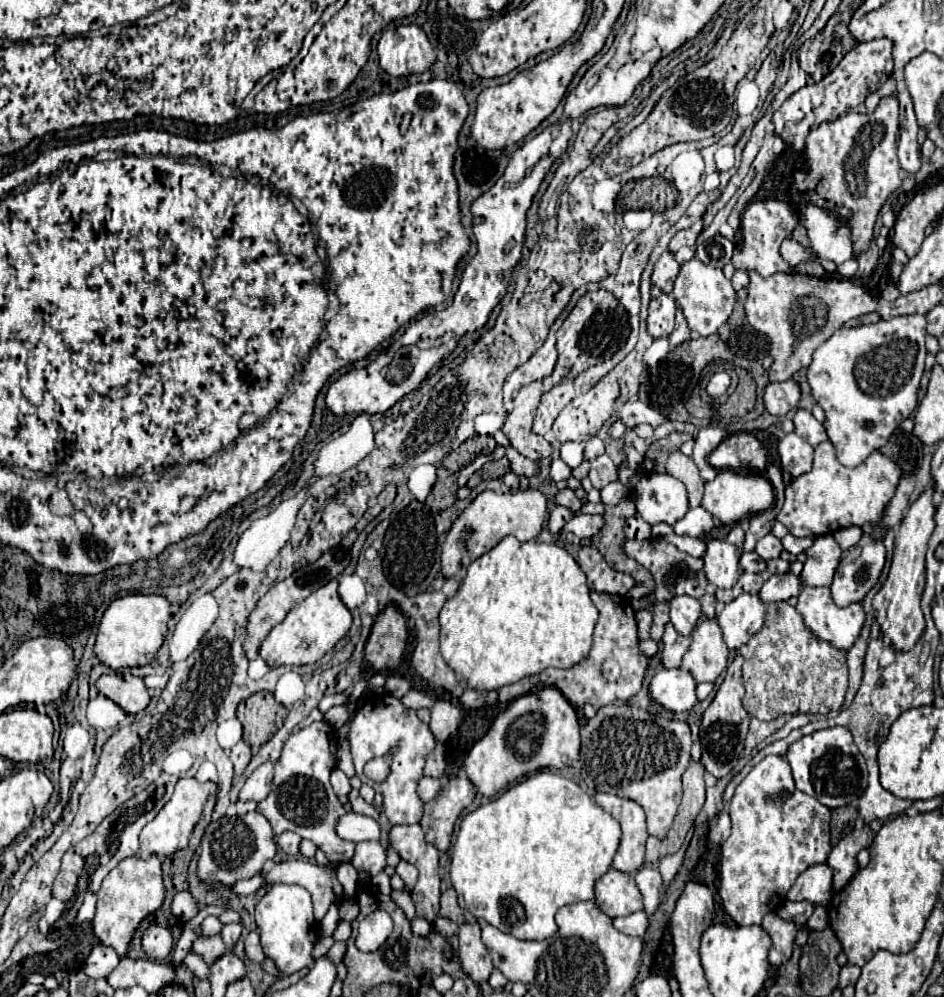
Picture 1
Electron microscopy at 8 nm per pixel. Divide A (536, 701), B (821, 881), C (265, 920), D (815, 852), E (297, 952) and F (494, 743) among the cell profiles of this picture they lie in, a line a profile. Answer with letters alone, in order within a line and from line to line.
A F
B
C E
D

